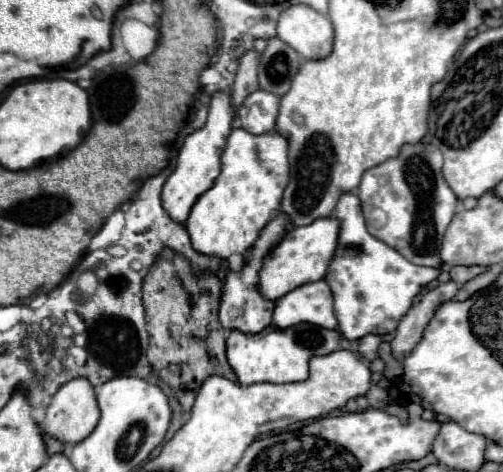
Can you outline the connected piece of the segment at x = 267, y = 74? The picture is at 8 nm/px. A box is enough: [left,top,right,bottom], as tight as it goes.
[259,37,303,95]

